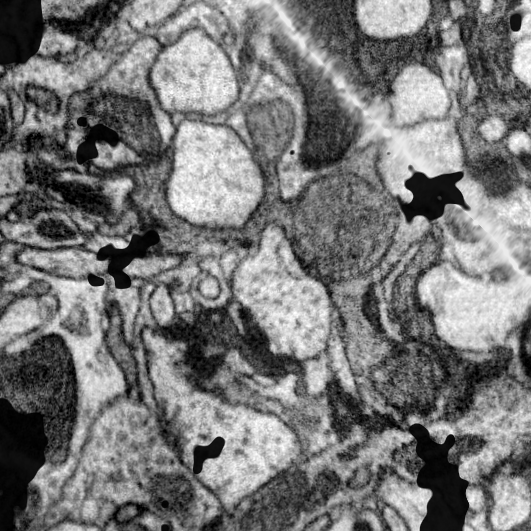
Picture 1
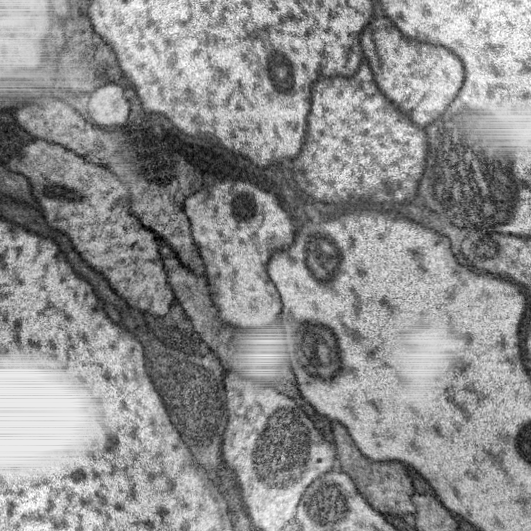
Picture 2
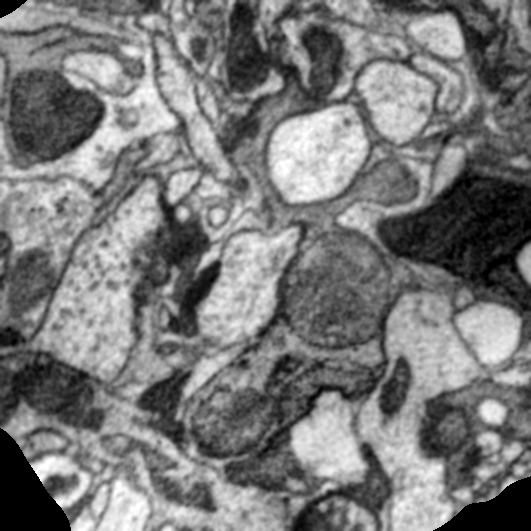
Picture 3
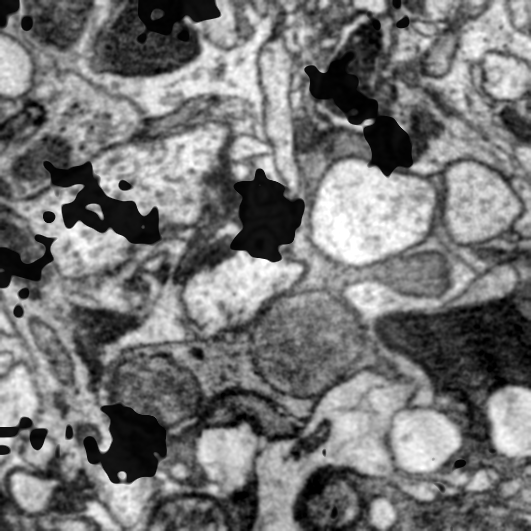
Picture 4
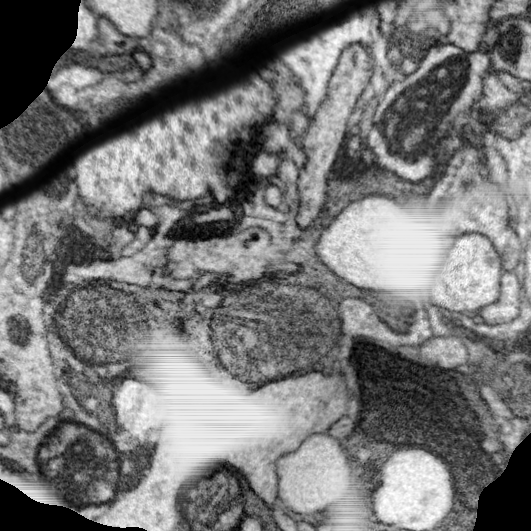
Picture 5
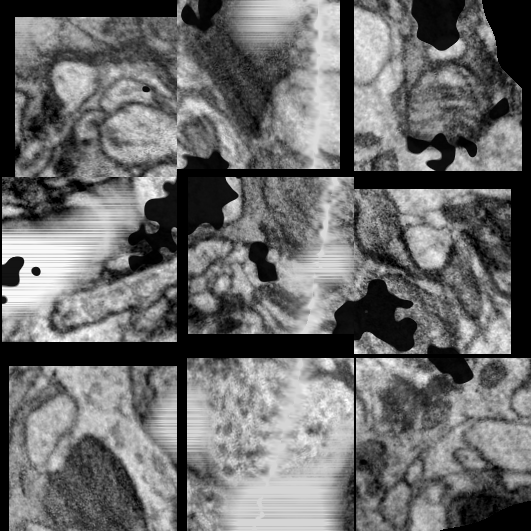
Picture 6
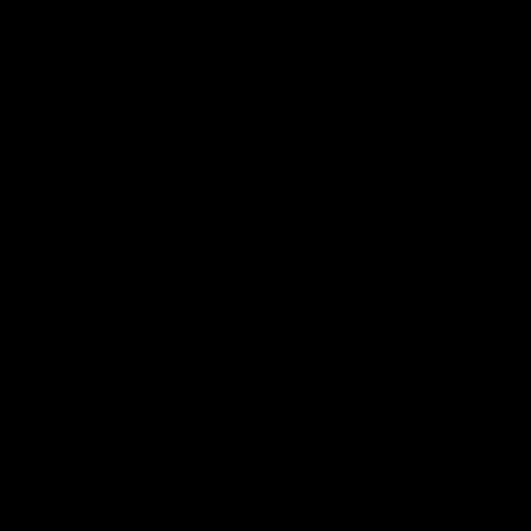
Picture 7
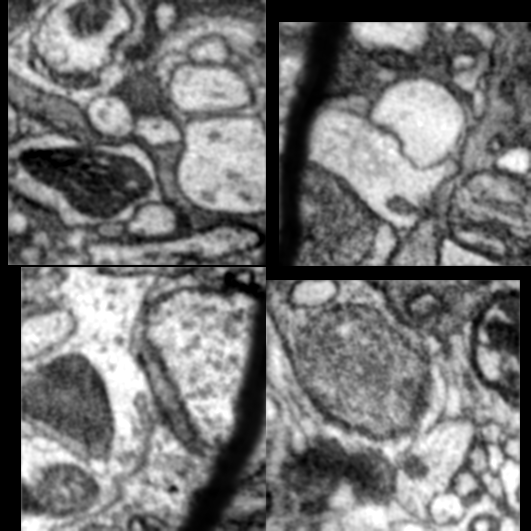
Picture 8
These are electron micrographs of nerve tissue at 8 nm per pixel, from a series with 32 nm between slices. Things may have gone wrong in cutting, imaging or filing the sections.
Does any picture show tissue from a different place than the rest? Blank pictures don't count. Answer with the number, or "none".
2

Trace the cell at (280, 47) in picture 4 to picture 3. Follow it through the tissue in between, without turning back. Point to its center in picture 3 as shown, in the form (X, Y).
(177, 83)

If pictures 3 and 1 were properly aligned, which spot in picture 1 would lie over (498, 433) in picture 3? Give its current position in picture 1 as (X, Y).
(515, 130)

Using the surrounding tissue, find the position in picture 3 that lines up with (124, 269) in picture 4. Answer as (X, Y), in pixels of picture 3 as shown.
(145, 344)

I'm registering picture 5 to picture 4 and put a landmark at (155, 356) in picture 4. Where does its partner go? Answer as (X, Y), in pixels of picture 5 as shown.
(118, 293)

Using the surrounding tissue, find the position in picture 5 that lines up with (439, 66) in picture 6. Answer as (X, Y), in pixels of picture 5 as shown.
(242, 521)

